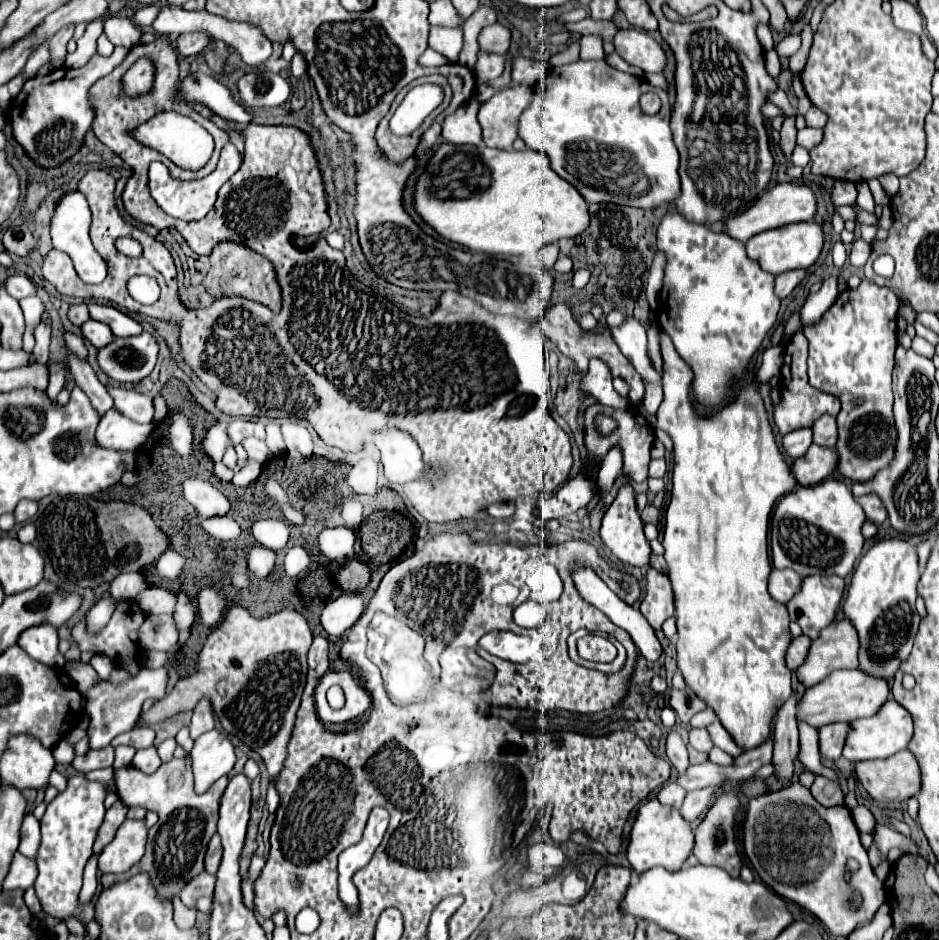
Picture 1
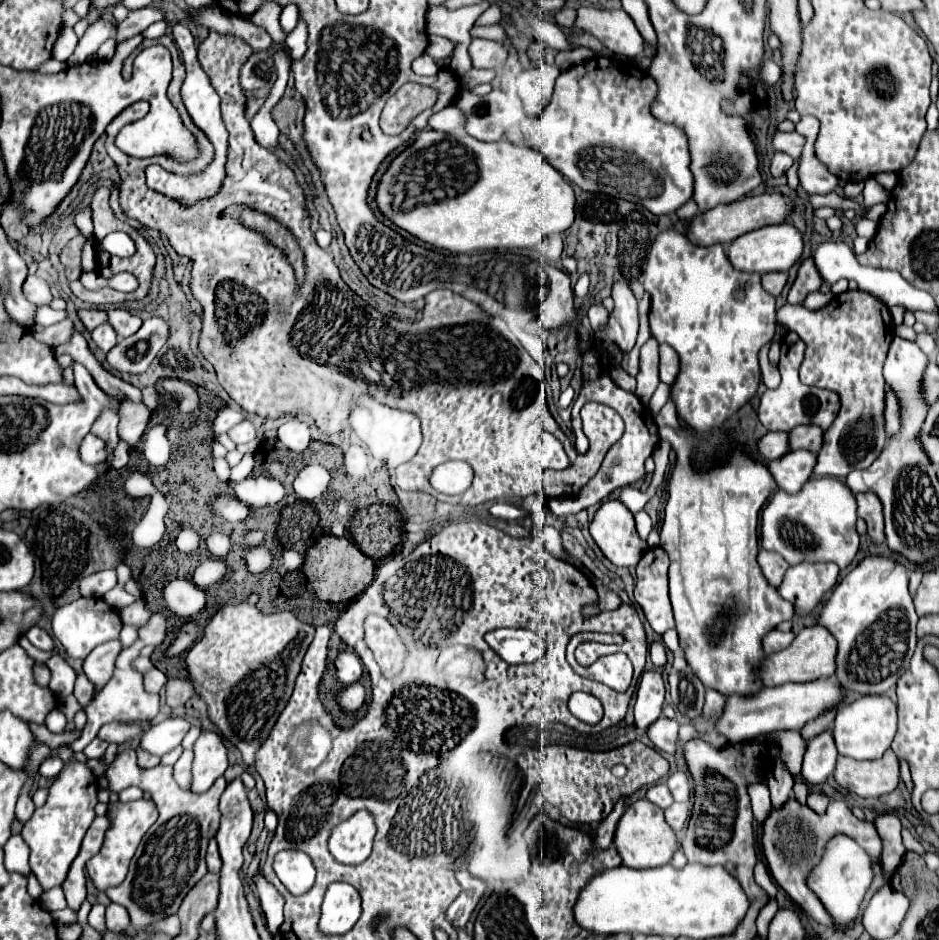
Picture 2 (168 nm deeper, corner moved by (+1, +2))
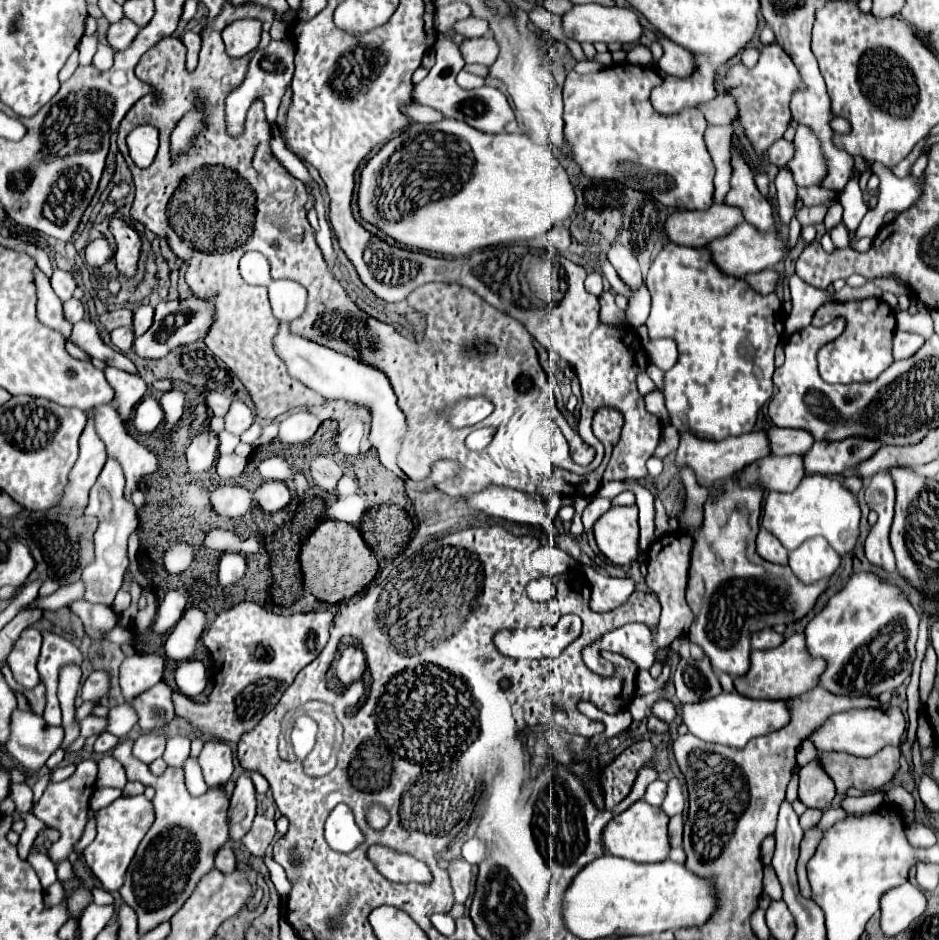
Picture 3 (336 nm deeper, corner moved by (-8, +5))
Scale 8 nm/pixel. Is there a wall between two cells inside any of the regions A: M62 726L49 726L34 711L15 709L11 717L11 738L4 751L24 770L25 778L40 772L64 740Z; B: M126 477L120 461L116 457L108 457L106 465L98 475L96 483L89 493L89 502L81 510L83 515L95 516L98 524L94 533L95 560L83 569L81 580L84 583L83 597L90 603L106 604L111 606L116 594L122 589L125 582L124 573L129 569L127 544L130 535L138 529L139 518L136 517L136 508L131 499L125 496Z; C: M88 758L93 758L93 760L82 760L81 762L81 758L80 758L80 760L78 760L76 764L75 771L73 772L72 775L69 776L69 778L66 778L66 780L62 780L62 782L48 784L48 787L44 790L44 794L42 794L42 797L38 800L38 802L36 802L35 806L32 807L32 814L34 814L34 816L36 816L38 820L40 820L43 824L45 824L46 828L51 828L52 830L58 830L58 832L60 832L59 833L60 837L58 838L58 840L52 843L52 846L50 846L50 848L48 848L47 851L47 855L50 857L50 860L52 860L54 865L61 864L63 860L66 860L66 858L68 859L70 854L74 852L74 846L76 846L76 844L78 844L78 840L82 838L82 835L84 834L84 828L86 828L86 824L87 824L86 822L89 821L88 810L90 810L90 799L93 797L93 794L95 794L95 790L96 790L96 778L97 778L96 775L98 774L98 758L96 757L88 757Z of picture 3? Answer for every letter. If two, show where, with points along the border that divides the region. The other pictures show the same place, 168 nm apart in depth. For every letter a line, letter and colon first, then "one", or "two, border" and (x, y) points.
A: one
B: one
C: one

